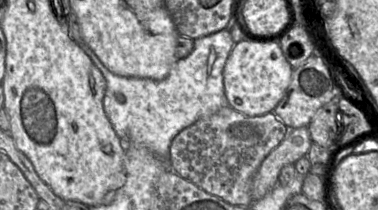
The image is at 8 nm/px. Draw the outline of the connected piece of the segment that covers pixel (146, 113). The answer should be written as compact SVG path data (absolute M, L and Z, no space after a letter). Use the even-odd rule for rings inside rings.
M223 29L193 40L191 54L177 60L168 76L161 81L115 75L85 43L78 44L106 80L104 111L115 133L125 144L143 145L159 158L169 159L171 142L180 131L200 118L229 106L224 91L223 70L235 45L231 34ZM117 93L125 97L123 103L117 101Z

